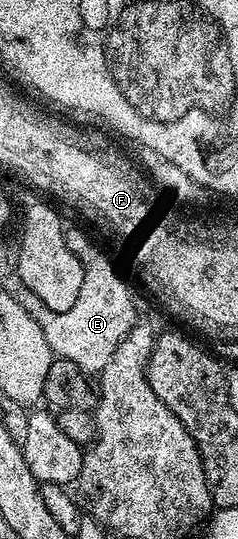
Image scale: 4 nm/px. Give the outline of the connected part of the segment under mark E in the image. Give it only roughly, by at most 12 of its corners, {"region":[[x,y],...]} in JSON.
{"region":[[67,231],[83,262],[73,309],[18,300],[52,352],[82,371],[109,365],[136,326],[135,299],[106,253]]}

